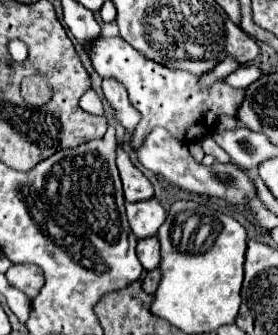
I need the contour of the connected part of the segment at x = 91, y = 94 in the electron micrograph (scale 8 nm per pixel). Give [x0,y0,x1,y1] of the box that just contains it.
[80,90,104,116]

